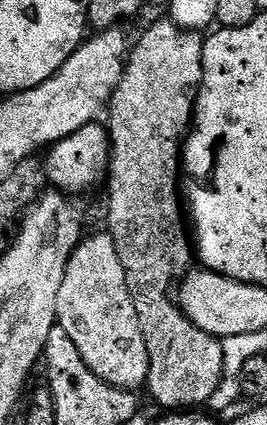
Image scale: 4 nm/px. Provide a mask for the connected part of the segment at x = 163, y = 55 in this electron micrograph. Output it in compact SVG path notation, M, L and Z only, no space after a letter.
M164 17L161 23L156 23L153 27L148 27L140 35L140 40L135 40L134 46L131 48L130 54L128 56L128 61L124 65L124 76L122 81L118 81L118 85L114 89L112 94L112 102L108 104L106 108L106 116L108 115L108 120L106 120L106 126L110 132L110 168L107 173L106 188L108 187L108 227L106 227L107 234L112 236L114 245L118 249L118 261L122 261L122 269L126 269L126 285L130 289L130 297L134 301L134 309L138 309L138 321L142 325L142 337L146 337L146 353L150 353L150 373L148 374L148 382L146 384L146 391L152 394L152 399L160 407L168 407L164 409L196 409L196 407L201 403L201 405L207 404L208 398L214 394L218 389L218 385L222 380L224 380L224 354L222 353L222 342L221 340L215 339L210 333L202 333L202 329L198 329L198 325L194 325L189 319L184 316L183 309L178 306L177 300L174 298L174 284L183 279L185 275L188 274L190 268L194 263L194 243L190 238L190 231L184 228L184 219L186 223L186 211L182 206L182 148L184 146L184 140L187 139L189 130L192 125L192 112L196 109L196 94L200 91L200 82L204 80L204 39L201 38L199 34L195 31L185 31L184 28L179 27L177 23L173 23L171 18Z

